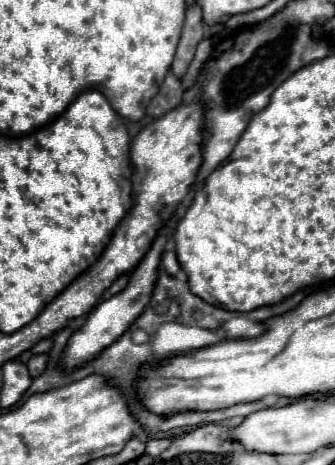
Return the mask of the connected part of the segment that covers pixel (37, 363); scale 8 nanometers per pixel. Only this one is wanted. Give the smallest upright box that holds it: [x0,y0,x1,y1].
[28,354,48,378]

